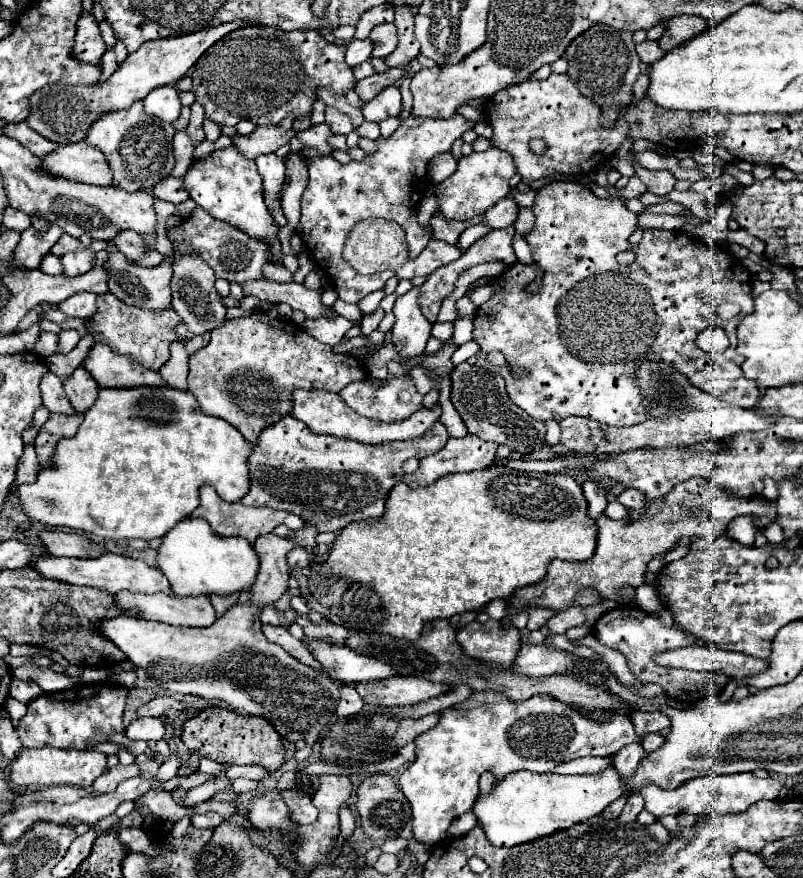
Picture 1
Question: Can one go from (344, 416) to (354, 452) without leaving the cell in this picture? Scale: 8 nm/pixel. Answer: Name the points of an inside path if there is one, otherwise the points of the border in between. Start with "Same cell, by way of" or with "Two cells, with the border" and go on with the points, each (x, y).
Two cells, with the border (306, 425), (309, 431), (312, 431), (315, 435), (330, 435), (339, 439), (348, 439), (371, 445), (392, 441)

